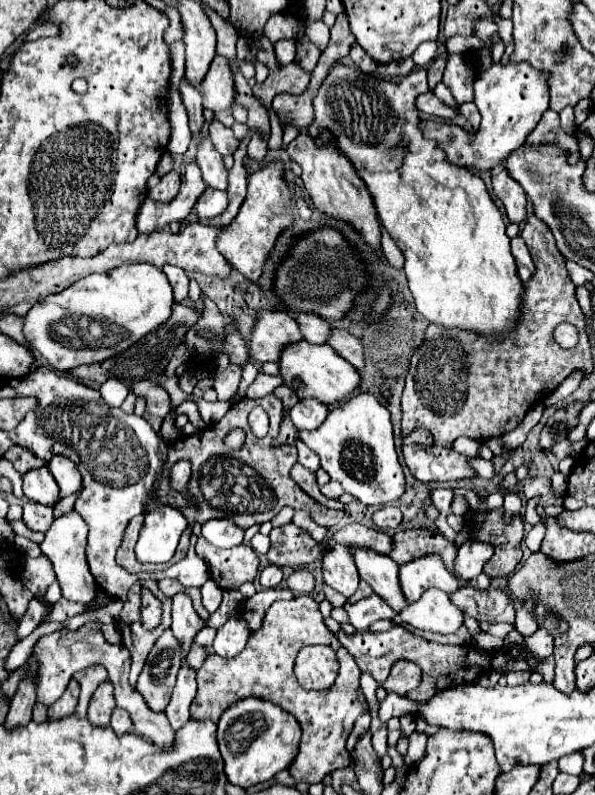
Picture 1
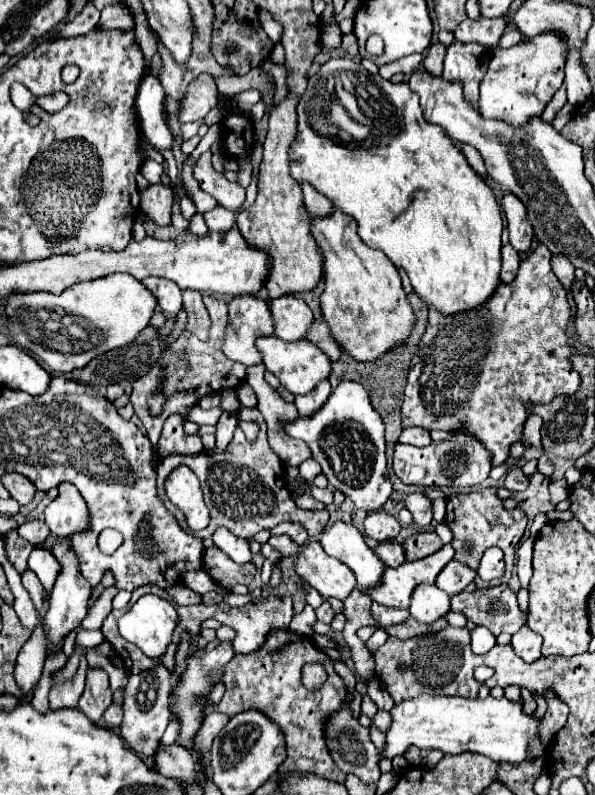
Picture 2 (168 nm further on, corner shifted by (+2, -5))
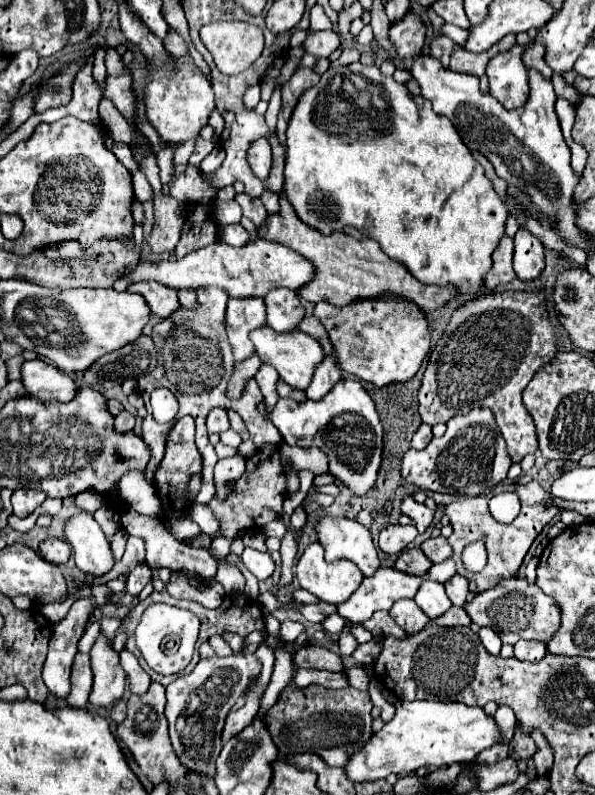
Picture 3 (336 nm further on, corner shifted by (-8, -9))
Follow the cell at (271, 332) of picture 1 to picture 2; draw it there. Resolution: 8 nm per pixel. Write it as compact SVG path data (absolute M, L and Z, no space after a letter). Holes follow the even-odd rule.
M253 295L233 297L233 299L229 299L227 305L229 305L229 327L227 327L227 337L225 337L225 343L223 343L223 353L229 359L239 361L247 367L259 365L261 355L255 347L255 339L273 335L273 315L269 315L269 305L265 303L265 299L257 299Z

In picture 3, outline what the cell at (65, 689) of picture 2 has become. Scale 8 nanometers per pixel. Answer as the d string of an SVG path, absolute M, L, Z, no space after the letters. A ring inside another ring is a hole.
M77 653L71 669L71 693L67 697L67 705L83 709L87 705L91 685L93 685L93 673L89 665L89 655Z

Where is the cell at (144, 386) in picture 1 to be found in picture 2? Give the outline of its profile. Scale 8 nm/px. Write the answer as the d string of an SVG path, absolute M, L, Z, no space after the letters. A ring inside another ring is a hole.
M199 405L193 407L193 411L189 411L189 415L185 415L189 421L197 423L197 425L217 425L219 417L221 417L221 409L204 410Z

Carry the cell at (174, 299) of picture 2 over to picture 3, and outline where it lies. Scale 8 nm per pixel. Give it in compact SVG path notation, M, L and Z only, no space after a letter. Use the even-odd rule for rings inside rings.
M155 281L131 283L131 287L127 291L139 293L147 301L151 313L157 317L169 317L173 311L179 309L177 293L171 287L165 287L161 283L155 283Z

